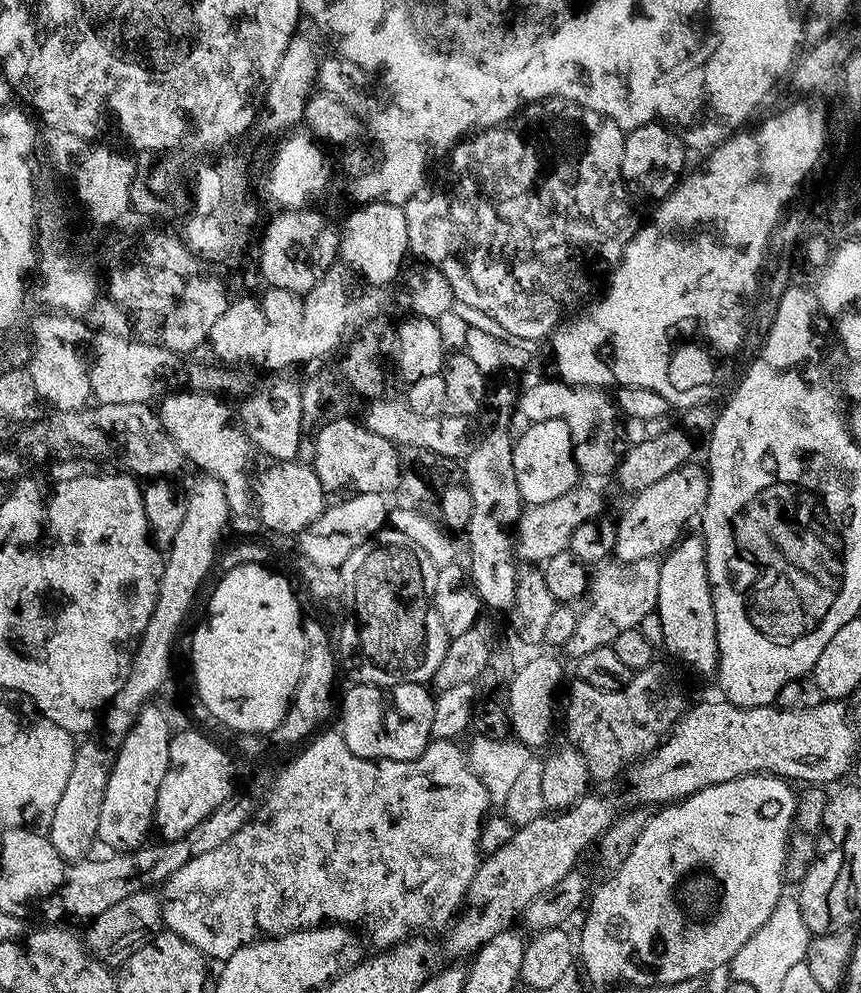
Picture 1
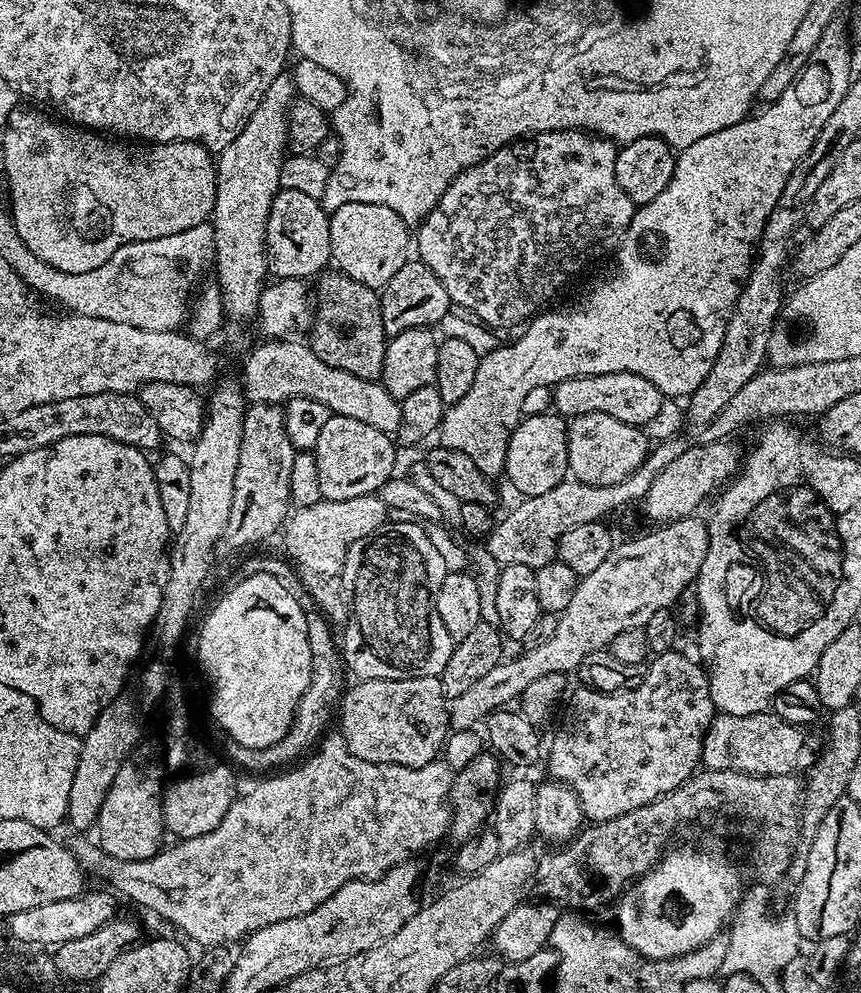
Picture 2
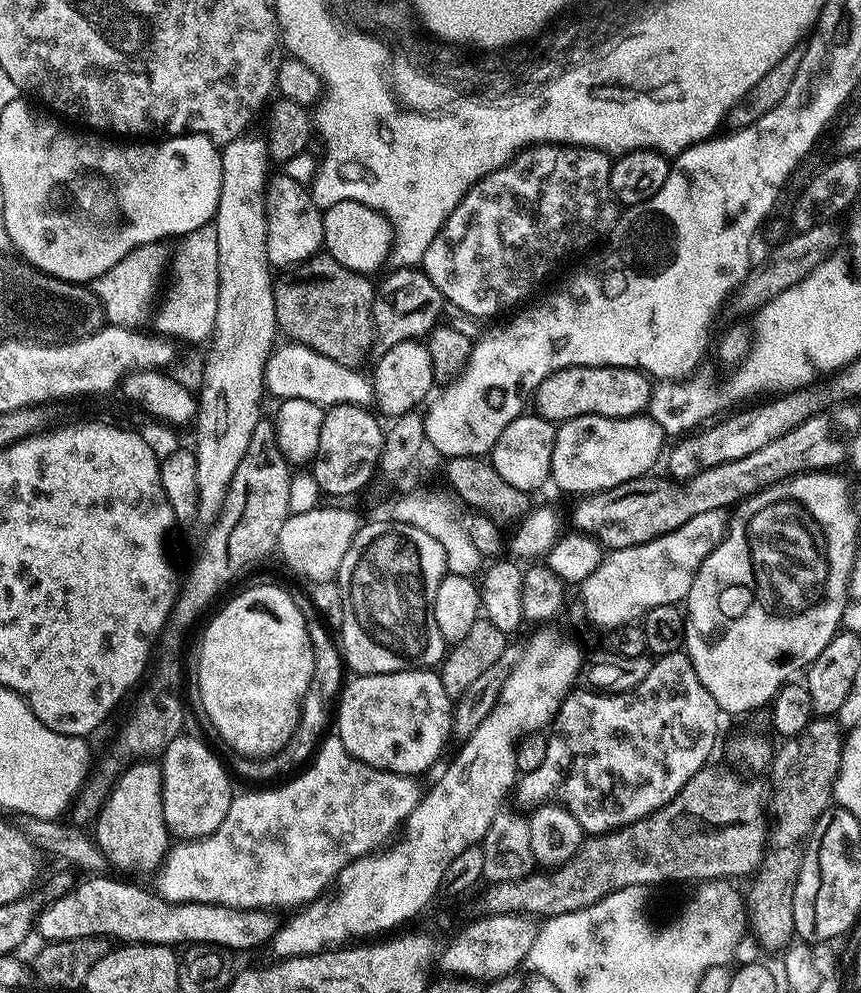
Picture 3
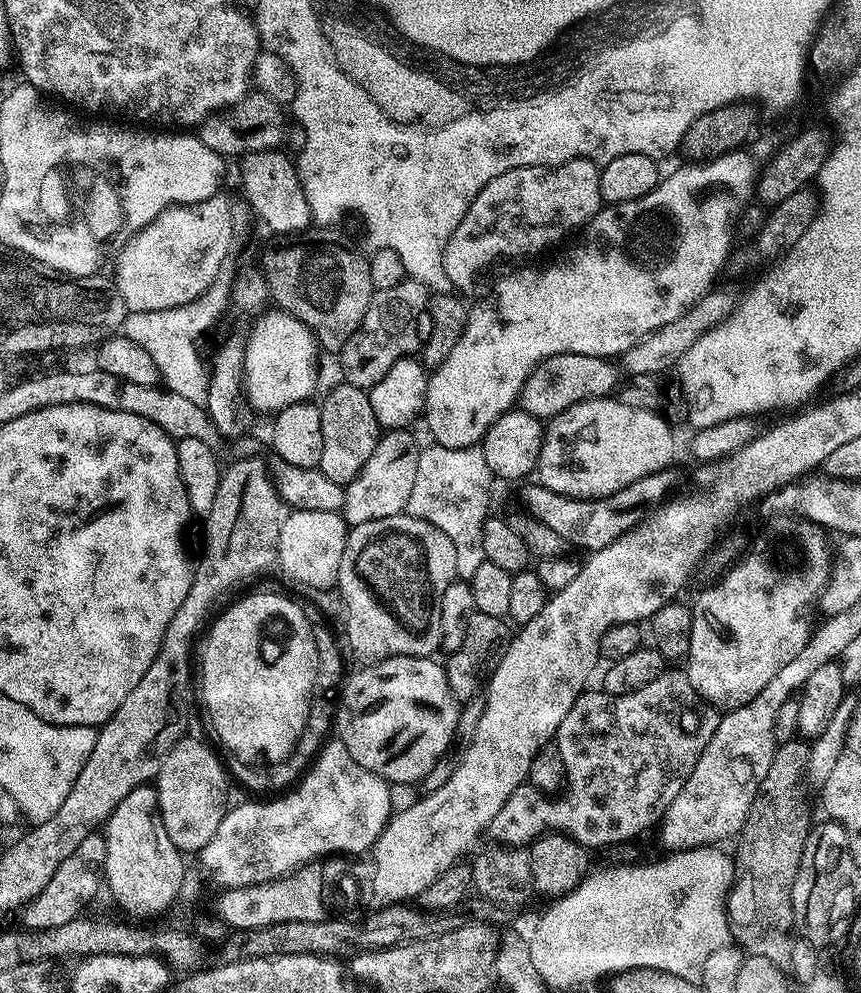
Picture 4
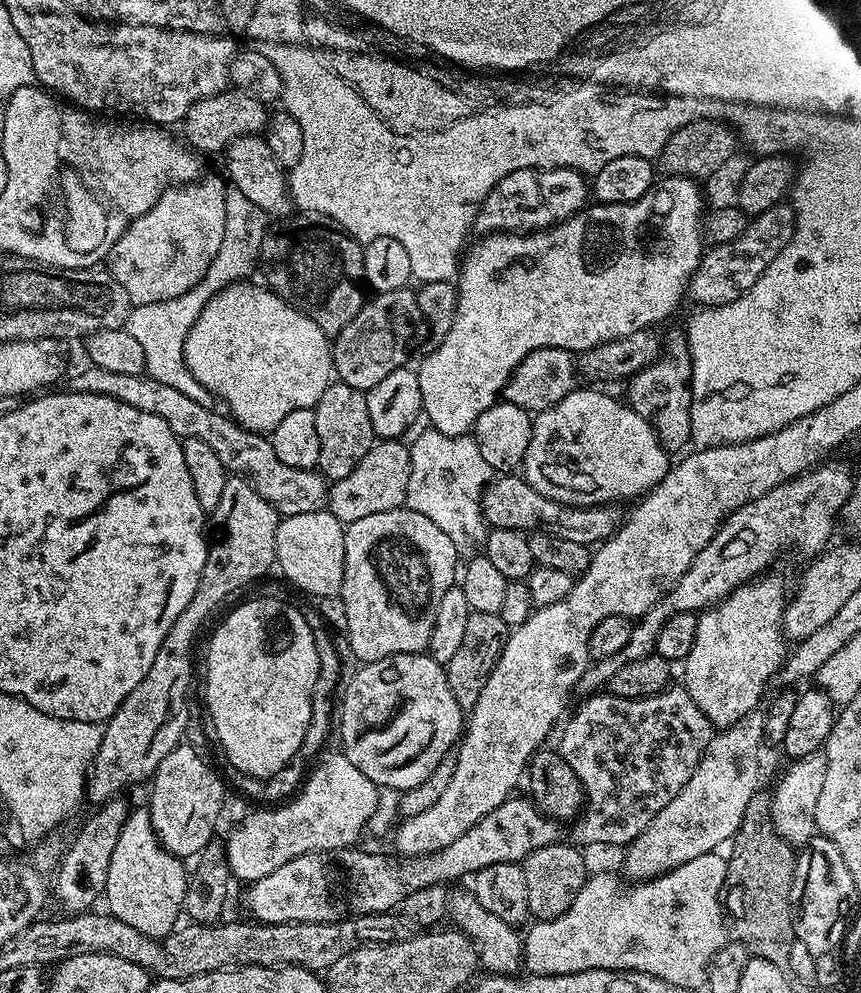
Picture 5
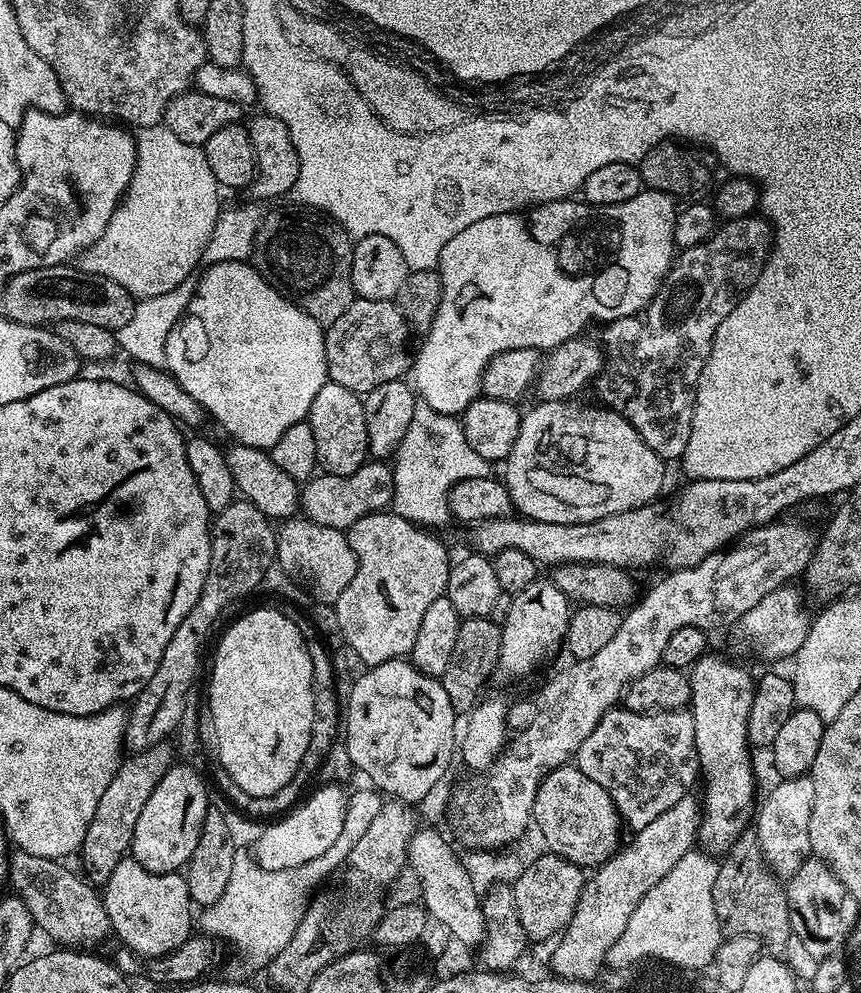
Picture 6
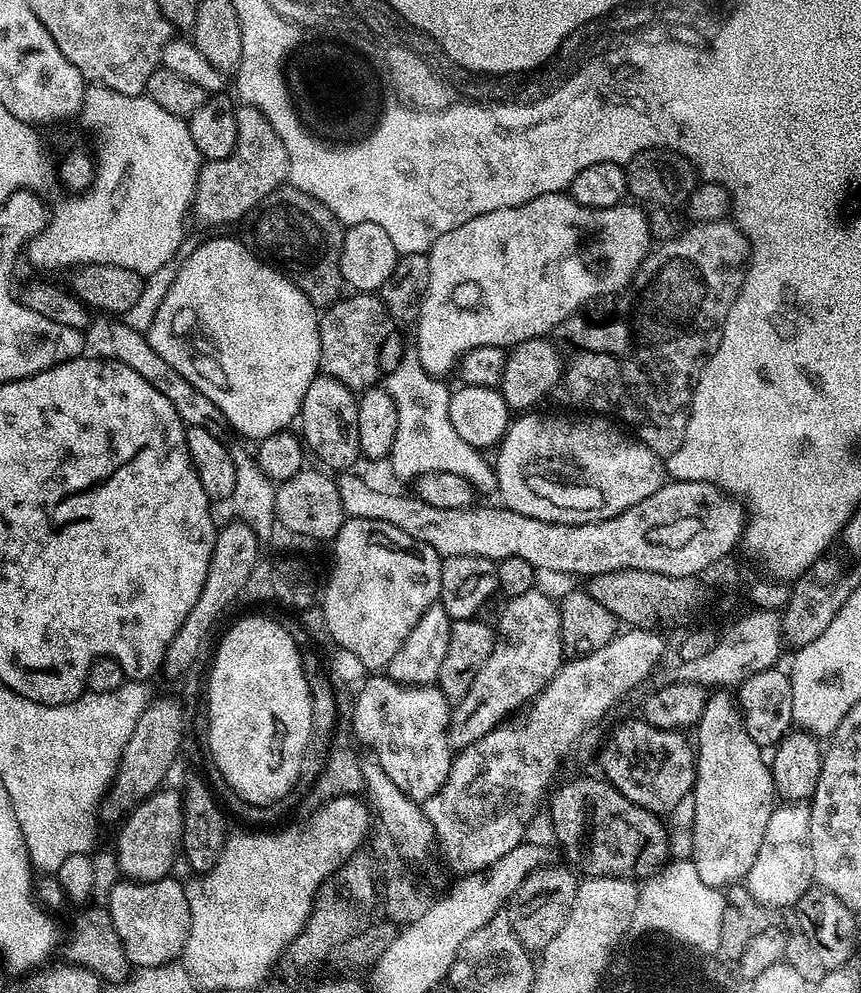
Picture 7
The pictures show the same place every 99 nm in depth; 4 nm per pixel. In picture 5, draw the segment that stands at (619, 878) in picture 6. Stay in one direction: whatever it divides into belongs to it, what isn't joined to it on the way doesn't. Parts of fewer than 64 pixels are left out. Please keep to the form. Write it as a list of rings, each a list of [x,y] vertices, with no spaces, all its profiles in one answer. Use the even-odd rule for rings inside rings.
[[[760,710],[744,715],[738,722],[713,735],[689,781],[650,820],[642,834],[625,847],[624,870],[631,877],[629,878],[631,881],[639,882],[661,876],[668,873],[670,869],[677,869],[683,863],[690,862],[693,858],[717,851],[721,847],[720,844],[724,843],[725,845],[731,841],[738,826],[741,825],[747,803],[758,791],[756,779],[760,776],[760,747],[765,747],[765,744],[764,712]]]

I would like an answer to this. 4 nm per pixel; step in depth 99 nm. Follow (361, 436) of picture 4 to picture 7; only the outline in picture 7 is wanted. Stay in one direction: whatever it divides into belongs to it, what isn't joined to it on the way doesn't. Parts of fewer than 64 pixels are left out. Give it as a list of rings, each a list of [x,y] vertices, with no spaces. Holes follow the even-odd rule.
[[[317,374],[314,382],[310,382],[310,390],[306,390],[306,398],[302,398],[302,406],[298,417],[299,435],[302,437],[303,443],[306,445],[307,451],[312,452],[321,460],[329,469],[344,468],[340,470],[348,470],[355,460],[361,459],[360,443],[358,442],[358,406],[356,401],[357,393],[353,389],[348,388],[342,382],[338,382],[334,378]]]

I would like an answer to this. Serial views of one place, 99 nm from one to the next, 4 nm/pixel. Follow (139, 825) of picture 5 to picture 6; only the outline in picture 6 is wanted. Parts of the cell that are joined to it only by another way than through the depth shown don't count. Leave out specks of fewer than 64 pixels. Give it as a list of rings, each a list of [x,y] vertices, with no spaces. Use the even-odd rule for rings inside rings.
[[[122,859],[118,862],[118,866],[114,866],[114,874],[110,874],[110,878],[102,885],[102,899],[114,936],[121,940],[119,943],[123,947],[129,948],[141,958],[164,956],[165,953],[174,950],[193,935],[194,903],[183,875],[179,871],[151,872],[142,867],[137,860]]]

